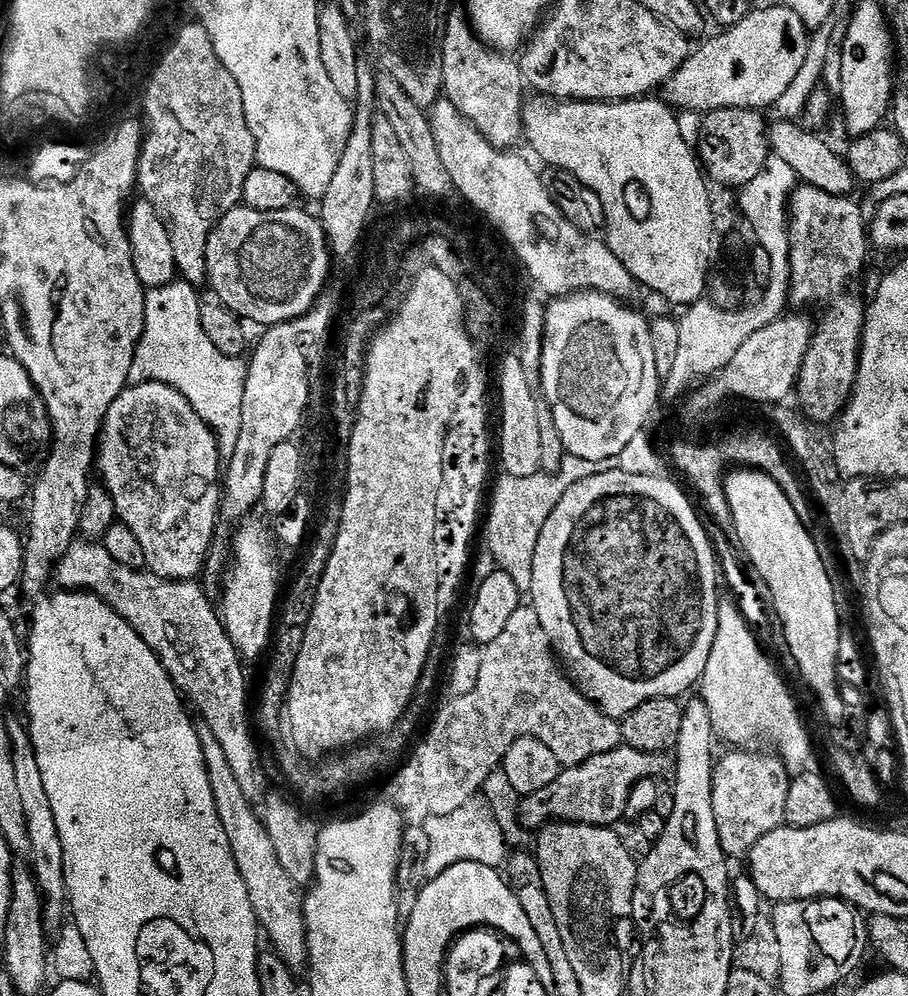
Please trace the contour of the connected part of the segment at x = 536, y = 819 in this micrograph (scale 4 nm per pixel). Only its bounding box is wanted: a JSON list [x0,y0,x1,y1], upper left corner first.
[521,746,642,830]

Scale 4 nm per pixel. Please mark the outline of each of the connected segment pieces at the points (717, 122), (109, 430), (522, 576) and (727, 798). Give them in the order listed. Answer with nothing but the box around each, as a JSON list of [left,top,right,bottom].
[[698,108,770,190],[98,384,222,580],[486,452,590,592],[712,750,792,857]]

